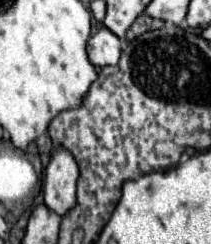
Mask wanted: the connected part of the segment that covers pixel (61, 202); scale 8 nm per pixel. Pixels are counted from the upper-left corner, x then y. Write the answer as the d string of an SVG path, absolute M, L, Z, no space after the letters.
M57 149L45 169L45 205L57 215L67 215L75 207L79 167L73 155Z

